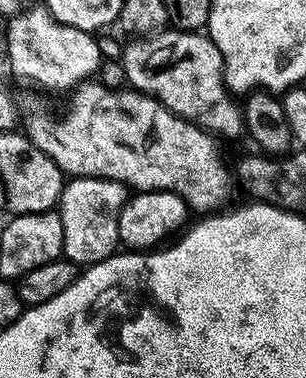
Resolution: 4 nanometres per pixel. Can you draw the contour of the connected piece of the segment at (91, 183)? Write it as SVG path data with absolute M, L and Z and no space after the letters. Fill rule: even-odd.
M94 177L69 178L58 204L58 214L62 221L63 258L77 265L91 265L117 254L121 246L118 217L129 198L129 188L118 181Z

